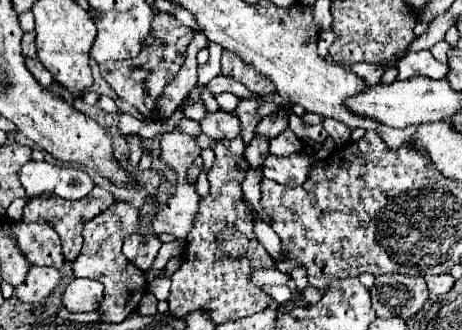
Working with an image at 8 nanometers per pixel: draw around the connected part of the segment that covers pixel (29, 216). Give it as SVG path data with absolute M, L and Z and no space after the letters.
M98 185L84 199L78 199L78 201L66 201L66 199L62 199L58 195L42 195L42 197L30 199L26 203L22 221L24 223L50 223L56 229L56 233L60 235L64 259L74 261L78 257L78 253L80 253L80 247L82 247L82 227L84 227L84 223L94 219L102 211L106 211L112 203L114 203L114 195L108 189L98 187Z

